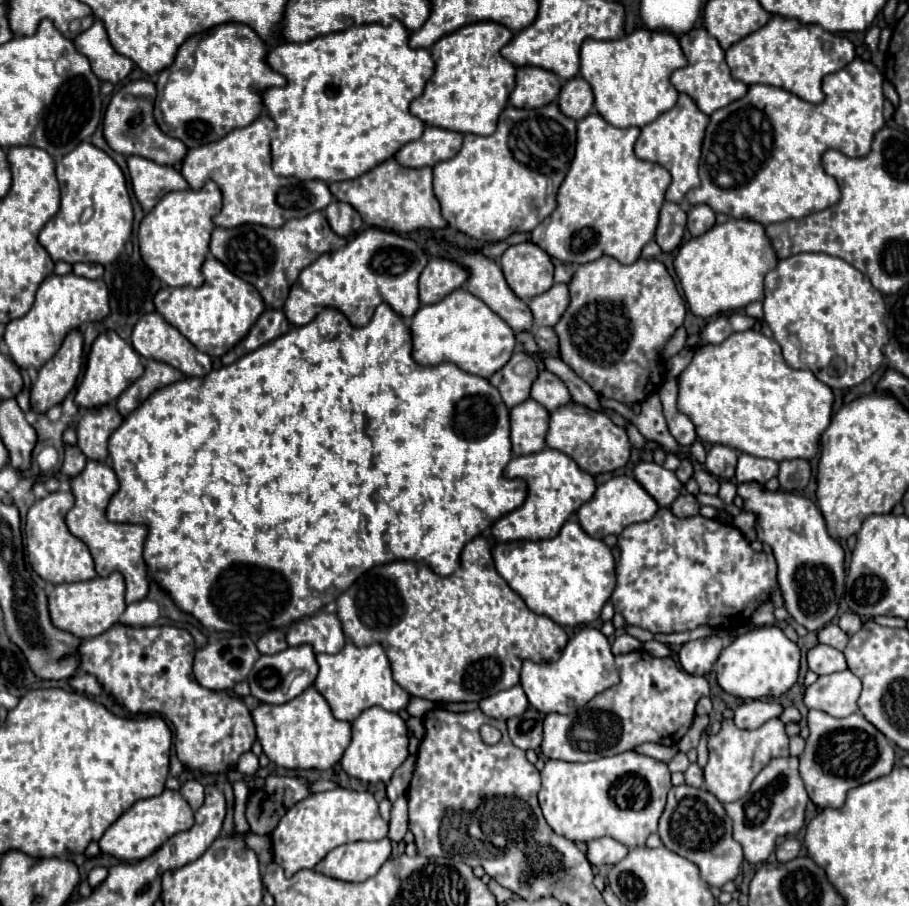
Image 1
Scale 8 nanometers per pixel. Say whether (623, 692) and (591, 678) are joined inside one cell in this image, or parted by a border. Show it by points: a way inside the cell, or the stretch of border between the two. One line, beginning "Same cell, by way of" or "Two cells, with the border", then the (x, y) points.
Two cells, with the border (545, 714), (559, 713), (560, 715), (569, 715), (574, 709), (584, 707), (596, 695), (617, 685), (620, 682), (620, 676), (615, 664), (615, 656)

